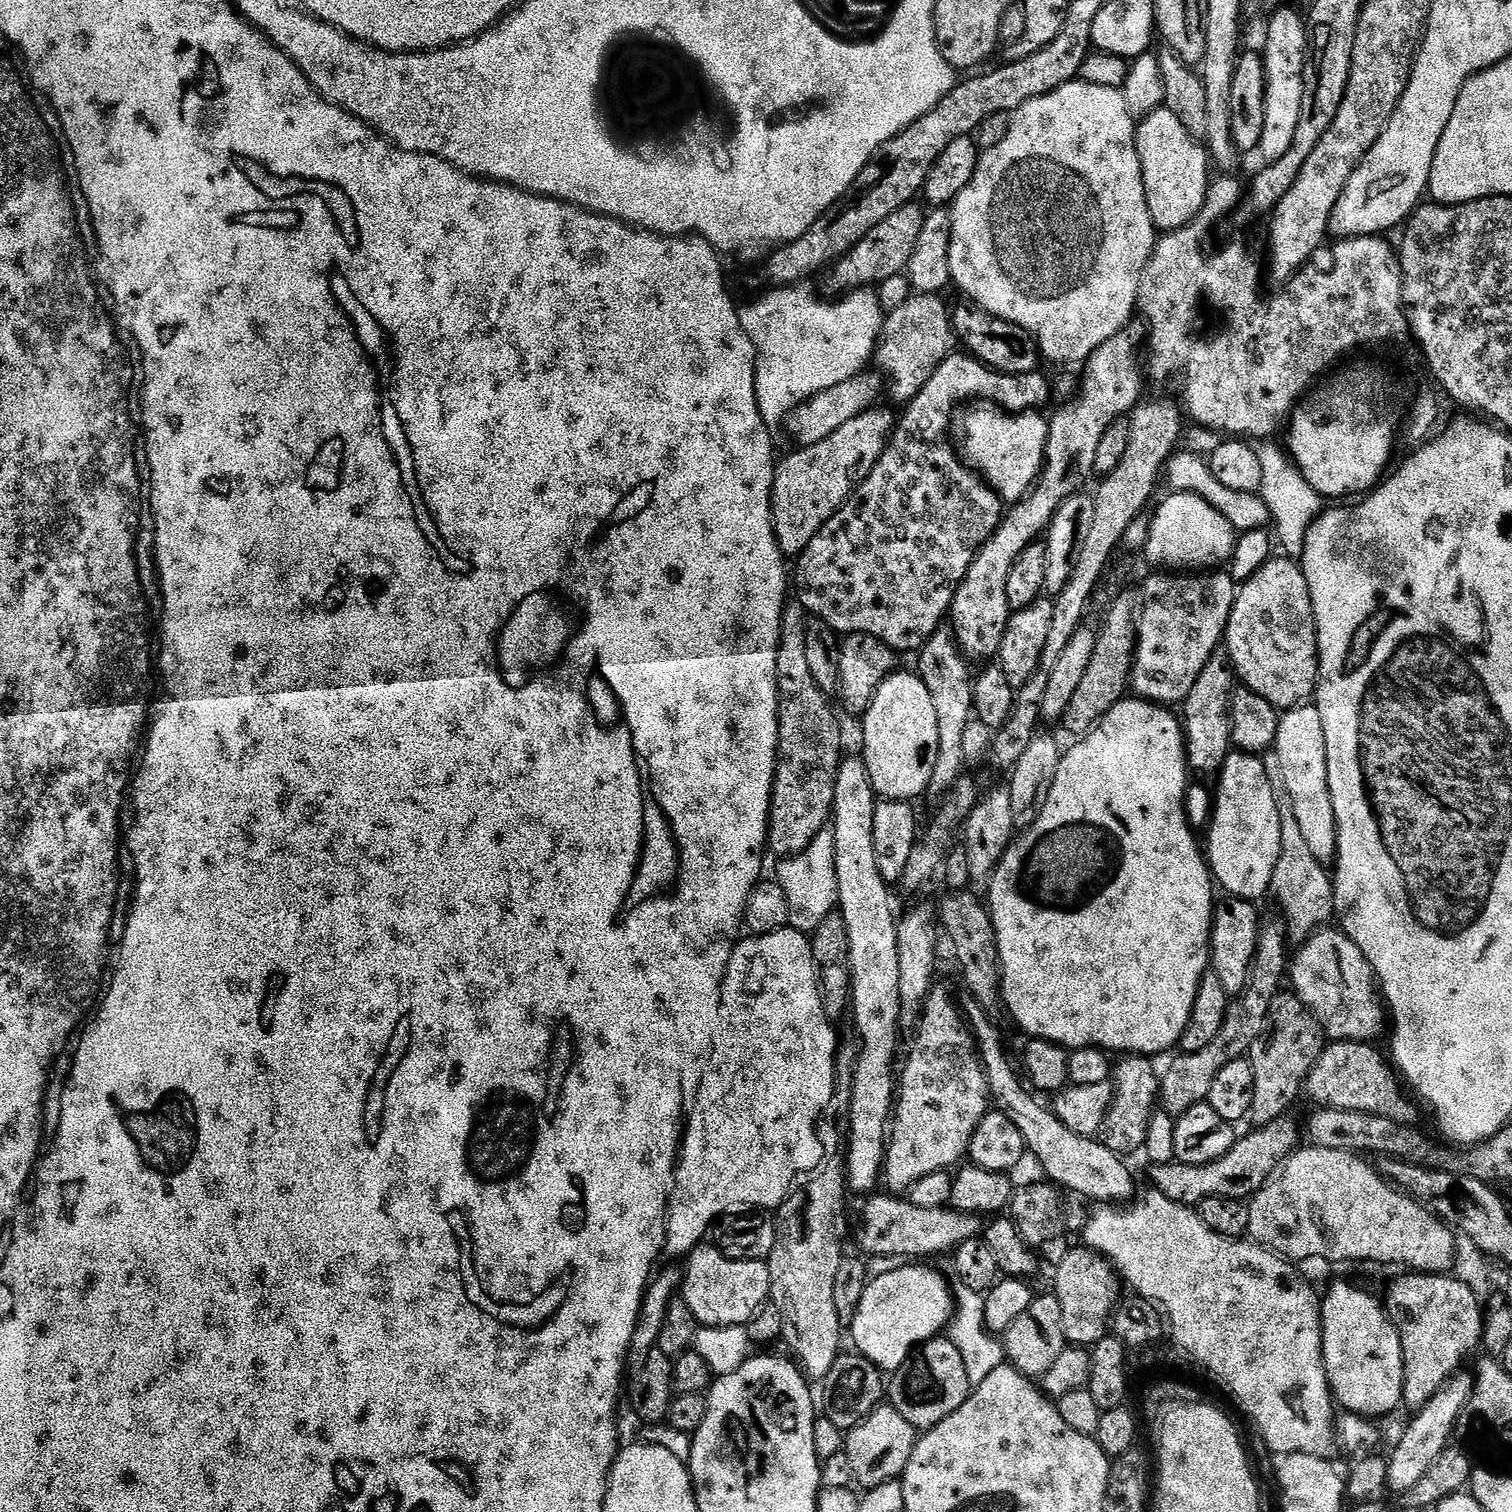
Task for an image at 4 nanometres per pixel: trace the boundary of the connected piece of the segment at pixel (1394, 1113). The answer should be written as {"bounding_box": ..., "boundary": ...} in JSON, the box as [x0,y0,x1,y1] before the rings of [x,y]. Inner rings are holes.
{"bounding_box":[1303,1040,1416,1125],"boundary":[[[1334,1040],[1325,1043],[1322,1054],[1304,1081],[1303,1095],[1309,1096],[1313,1105],[1322,1108],[1362,1110],[1390,1118],[1399,1124],[1415,1125],[1416,1112],[1412,1109],[1411,1102],[1400,1093],[1397,1073],[1389,1057],[1385,1053],[1383,1056],[1376,1046],[1375,1043],[1362,1040]]]}

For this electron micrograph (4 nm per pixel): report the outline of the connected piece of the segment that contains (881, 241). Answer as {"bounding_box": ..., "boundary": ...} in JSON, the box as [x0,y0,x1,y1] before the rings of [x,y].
{"bounding_box":[824,202,926,298],"boundary":[[[913,202],[894,210],[890,218],[878,222],[878,226],[874,226],[874,230],[870,230],[870,234],[866,234],[866,238],[862,238],[862,242],[858,242],[851,252],[835,261],[824,280],[824,288],[828,291],[825,293],[829,297],[839,298],[857,288],[878,286],[886,278],[904,272],[914,254],[926,215],[925,209],[920,209],[918,205]]]}

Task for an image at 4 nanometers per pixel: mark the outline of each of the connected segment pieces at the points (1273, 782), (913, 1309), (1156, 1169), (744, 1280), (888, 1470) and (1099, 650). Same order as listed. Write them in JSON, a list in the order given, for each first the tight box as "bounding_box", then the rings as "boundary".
[{"bounding_box":[1262,750,1336,942],"boundary":[[[1275,750],[1262,756],[1266,766],[1266,778],[1270,778],[1270,790],[1274,790],[1274,802],[1278,805],[1278,818],[1282,826],[1282,850],[1278,854],[1278,866],[1274,866],[1271,895],[1276,895],[1280,903],[1278,909],[1292,942],[1303,942],[1313,932],[1320,931],[1333,919],[1336,907],[1332,893],[1332,876],[1325,865],[1306,847],[1302,829],[1298,827],[1298,817],[1294,815],[1294,802],[1290,802],[1290,790],[1286,790],[1286,778],[1282,774],[1282,761]]]},{"bounding_box":[850,1262,953,1374],"boundary":[[[908,1262],[905,1268],[896,1266],[889,1273],[881,1277],[869,1279],[866,1290],[862,1294],[862,1302],[858,1302],[858,1310],[853,1314],[850,1321],[852,1327],[852,1340],[856,1343],[855,1351],[866,1357],[871,1364],[891,1374],[897,1372],[906,1362],[911,1352],[916,1351],[926,1341],[941,1335],[949,1327],[949,1320],[953,1313],[953,1293],[949,1281],[944,1281],[940,1272],[932,1268],[923,1268],[923,1263]]]},{"bounding_box":[1148,1114,1302,1206],"boundary":[[[1285,1114],[1267,1125],[1265,1128],[1253,1127],[1252,1132],[1241,1135],[1218,1158],[1209,1164],[1182,1164],[1175,1159],[1165,1159],[1153,1163],[1148,1176],[1152,1179],[1151,1187],[1162,1193],[1170,1202],[1178,1202],[1189,1206],[1198,1206],[1206,1198],[1221,1196],[1247,1201],[1260,1187],[1272,1177],[1273,1172],[1296,1151],[1302,1144],[1302,1128]]]},{"bounding_box":[682,1246,772,1328],"boundary":[[[697,1246],[688,1253],[686,1263],[688,1272],[682,1276],[682,1298],[686,1306],[694,1314],[697,1325],[710,1328],[725,1328],[731,1324],[747,1325],[748,1321],[755,1316],[759,1308],[769,1303],[772,1294],[772,1283],[770,1282],[770,1270],[767,1263],[763,1260],[731,1260],[720,1253],[715,1246]]]},{"bounding_box":[842,1403,917,1490],"boundary":[[[881,1403],[857,1428],[850,1429],[843,1437],[842,1451],[850,1458],[853,1481],[867,1490],[891,1480],[900,1480],[910,1462],[910,1454],[914,1454],[917,1439],[917,1428],[910,1426],[910,1422],[906,1422],[906,1418],[902,1418],[902,1414],[898,1414],[891,1404]]]},{"bounding_box":[1062,615,1135,738],"boundary":[[[1113,615],[1110,621],[1102,623],[1108,630],[1098,632],[1103,639],[1096,640],[1094,658],[1090,658],[1090,666],[1078,686],[1078,691],[1074,693],[1074,698],[1070,698],[1070,706],[1066,706],[1066,714],[1062,721],[1062,727],[1068,732],[1073,732],[1073,737],[1076,738],[1087,736],[1119,700],[1125,699],[1130,688],[1135,637],[1130,634],[1122,636],[1123,623]]]}]

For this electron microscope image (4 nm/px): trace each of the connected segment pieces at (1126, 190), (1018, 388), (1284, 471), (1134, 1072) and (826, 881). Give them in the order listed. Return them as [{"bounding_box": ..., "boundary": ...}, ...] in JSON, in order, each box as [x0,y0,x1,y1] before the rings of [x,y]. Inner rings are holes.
[{"bounding_box":[949,78,1158,365],"boundary":[[[1077,78],[1071,84],[1064,84],[1047,92],[1045,96],[1026,102],[1021,108],[1011,113],[1012,125],[1006,130],[1006,138],[998,146],[981,151],[978,170],[970,178],[970,186],[958,194],[950,206],[952,229],[950,230],[949,274],[951,283],[965,292],[967,299],[975,307],[981,308],[992,316],[1006,322],[1022,326],[1032,335],[1037,349],[1045,361],[1053,360],[1056,364],[1083,365],[1084,361],[1114,334],[1125,331],[1137,315],[1136,299],[1140,289],[1140,279],[1144,267],[1158,239],[1156,223],[1150,218],[1150,206],[1146,206],[1146,186],[1142,182],[1142,166],[1138,162],[1136,149],[1136,125],[1132,112],[1126,106],[1123,91],[1110,86],[1090,86]]]},{"bounding_box":[794,350,1054,654],"boundary":[[[964,350],[953,351],[952,355],[940,363],[938,370],[934,370],[930,382],[926,382],[926,386],[922,386],[922,390],[918,390],[918,394],[908,401],[906,407],[899,413],[896,427],[893,428],[892,434],[888,438],[888,444],[884,447],[882,458],[878,458],[874,470],[870,470],[868,477],[857,486],[852,497],[842,505],[839,512],[836,512],[826,522],[826,526],[822,526],[822,530],[818,530],[818,534],[814,534],[814,538],[810,538],[806,550],[798,558],[800,573],[797,576],[795,573],[794,588],[795,591],[796,588],[800,591],[797,592],[798,598],[809,614],[815,619],[829,624],[837,634],[865,632],[874,638],[878,638],[886,646],[896,649],[897,653],[900,654],[904,654],[904,652],[915,653],[935,632],[941,631],[943,624],[940,623],[943,620],[945,623],[946,617],[951,613],[954,594],[958,590],[962,578],[966,578],[966,574],[970,570],[970,562],[974,562],[974,558],[982,545],[994,535],[996,527],[1000,525],[1006,511],[1005,501],[1001,500],[998,493],[981,479],[969,465],[965,464],[958,455],[957,449],[950,439],[950,429],[953,427],[954,417],[965,402],[976,401],[994,404],[997,408],[1013,414],[1043,409],[1043,404],[1048,399],[1053,399],[1054,388],[1050,380],[1048,384],[1047,378],[1042,373],[1043,371],[1037,370],[1021,376],[1011,376],[1005,372],[996,372],[993,368],[987,368],[981,360],[977,360],[975,356]]]},{"bounding_box":[1255,441,1324,559],"boundary":[[[1259,441],[1255,445],[1258,454],[1259,466],[1262,467],[1262,482],[1260,483],[1259,496],[1266,502],[1267,509],[1272,516],[1272,524],[1276,526],[1276,540],[1284,548],[1283,552],[1291,559],[1299,559],[1304,553],[1305,536],[1309,526],[1317,519],[1324,508],[1324,498],[1297,470],[1292,463],[1291,457],[1280,447],[1272,444],[1273,441]]]},{"bounding_box":[1099,1054,1160,1154],"boundary":[[[1124,1054],[1115,1061],[1112,1070],[1112,1101],[1106,1110],[1106,1118],[1102,1118],[1099,1139],[1102,1146],[1111,1152],[1125,1154],[1143,1149],[1147,1138],[1147,1128],[1158,1106],[1160,1095],[1160,1076],[1151,1059],[1147,1056]]]},{"bounding_box":[774,830,838,934],"boundary":[[[831,830],[820,832],[814,842],[806,846],[806,850],[797,856],[781,859],[779,864],[780,869],[774,876],[782,890],[786,890],[786,898],[790,902],[789,925],[805,934],[815,933],[817,926],[838,908],[834,834]]]}]

